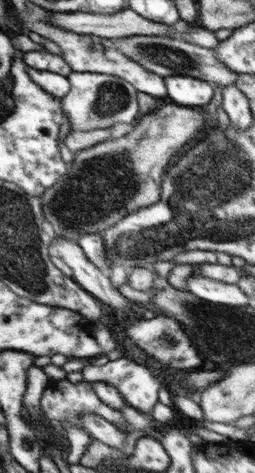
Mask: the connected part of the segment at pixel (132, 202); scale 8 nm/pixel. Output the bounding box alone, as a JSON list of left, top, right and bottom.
[40,100,204,242]

